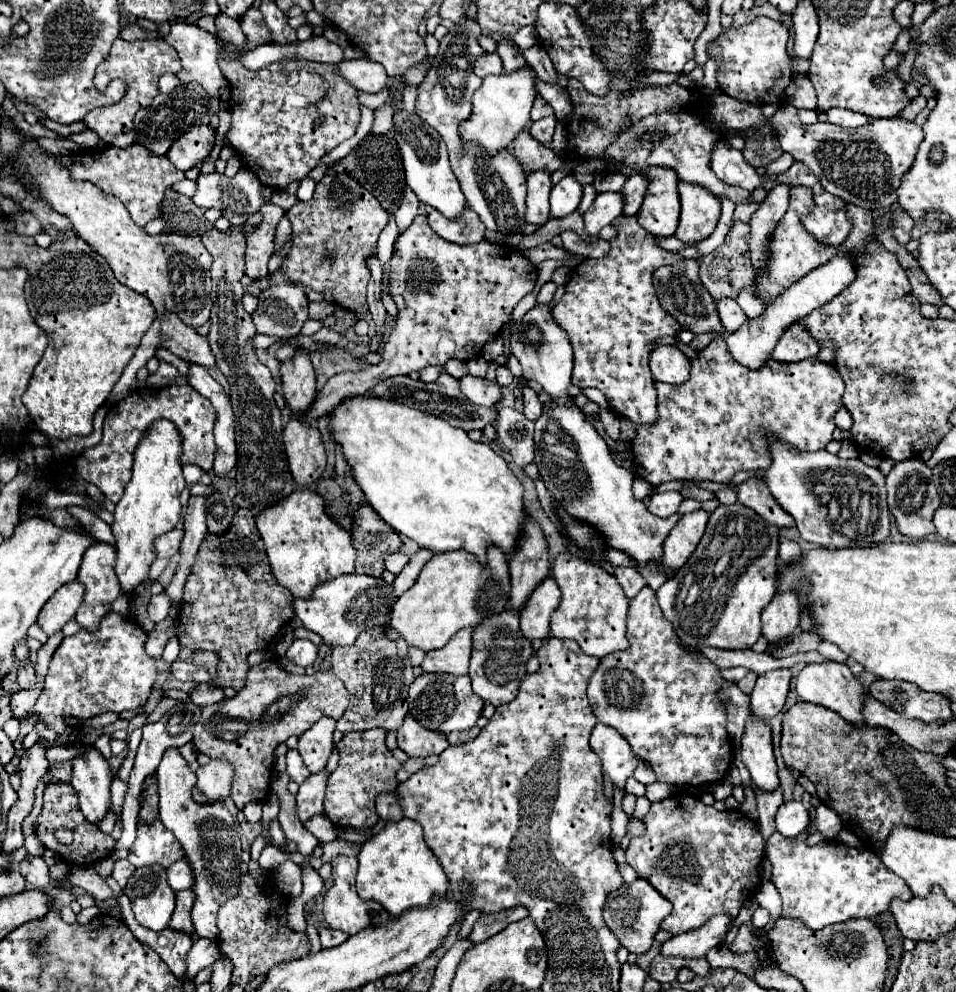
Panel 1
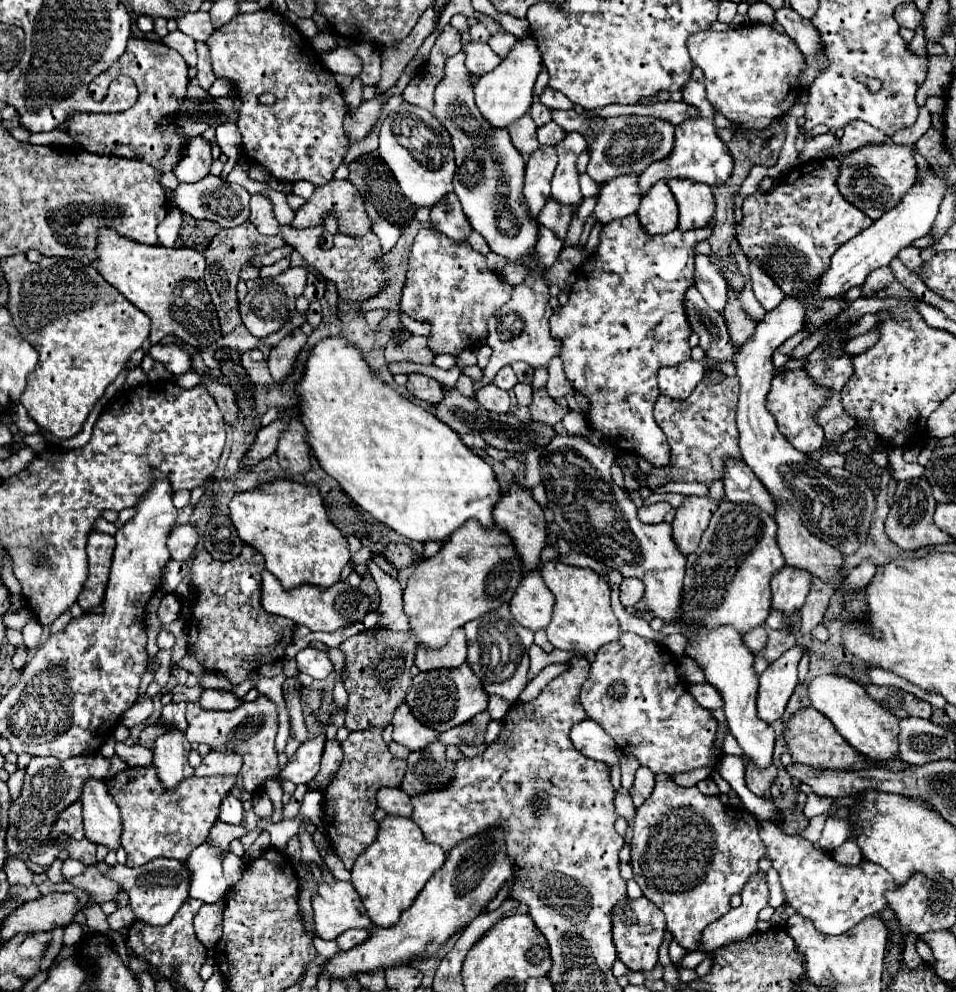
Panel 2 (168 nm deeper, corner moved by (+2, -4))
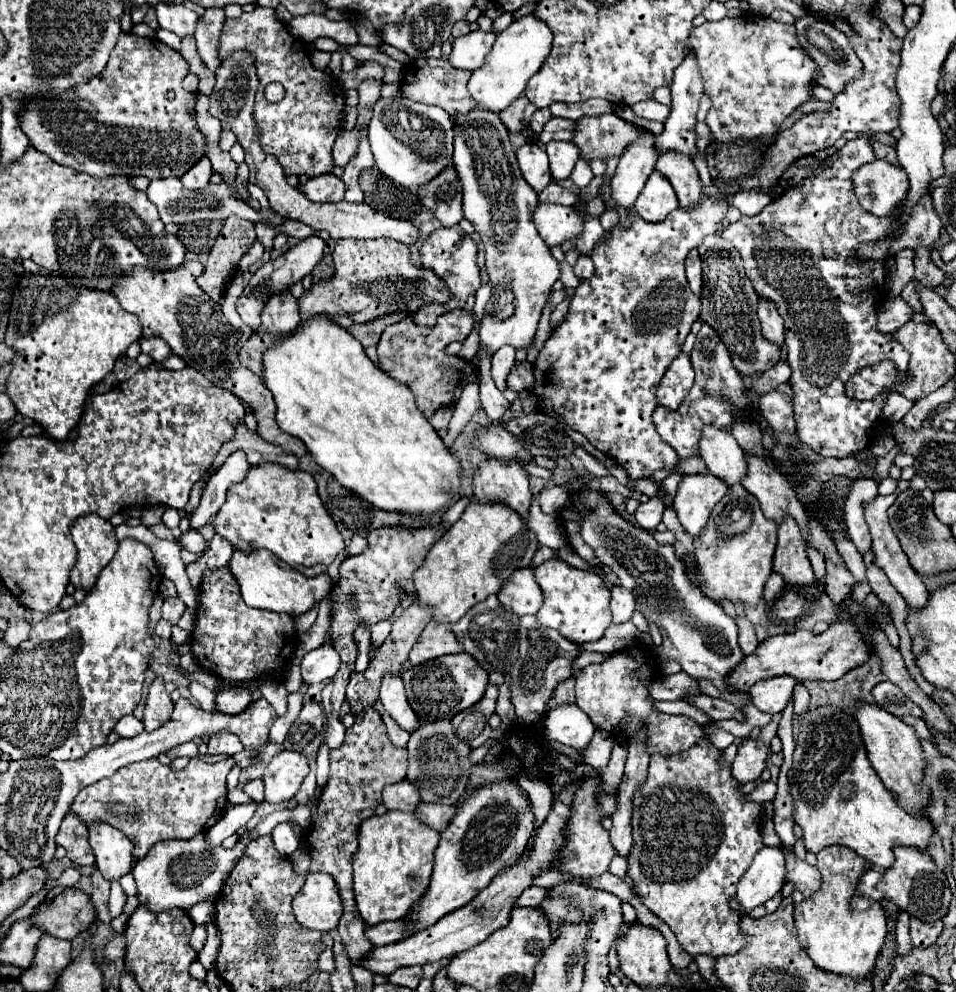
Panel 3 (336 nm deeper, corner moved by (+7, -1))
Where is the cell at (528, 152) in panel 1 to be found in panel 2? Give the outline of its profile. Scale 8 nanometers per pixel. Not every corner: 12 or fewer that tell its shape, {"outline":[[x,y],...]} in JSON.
{"outline":[[530,113],[508,129],[514,147],[526,157],[540,147]]}

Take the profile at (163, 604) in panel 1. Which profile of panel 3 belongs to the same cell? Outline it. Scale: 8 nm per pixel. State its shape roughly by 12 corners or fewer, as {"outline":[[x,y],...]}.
{"outline":[[165,598],[163,618],[177,624],[185,612],[181,598]]}

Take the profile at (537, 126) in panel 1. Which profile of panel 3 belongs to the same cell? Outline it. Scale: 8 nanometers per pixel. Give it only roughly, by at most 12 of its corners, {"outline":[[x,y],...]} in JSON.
{"outline":[[551,118],[539,134],[545,146],[551,140],[573,140],[575,122]]}

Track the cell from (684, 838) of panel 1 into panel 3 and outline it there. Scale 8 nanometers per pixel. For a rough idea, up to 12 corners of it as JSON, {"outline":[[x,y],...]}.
{"outline":[[709,740],[653,754],[629,878],[691,956],[745,948],[761,804]]}

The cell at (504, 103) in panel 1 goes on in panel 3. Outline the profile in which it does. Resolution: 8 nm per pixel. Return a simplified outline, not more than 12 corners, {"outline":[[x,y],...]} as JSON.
{"outline":[[535,14],[497,34],[469,92],[505,110],[551,52],[553,34]]}

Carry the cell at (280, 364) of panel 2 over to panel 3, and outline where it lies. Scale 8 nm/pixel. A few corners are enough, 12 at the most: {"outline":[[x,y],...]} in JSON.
{"outline":[[289,290],[265,302],[263,326],[279,338],[301,322]]}

